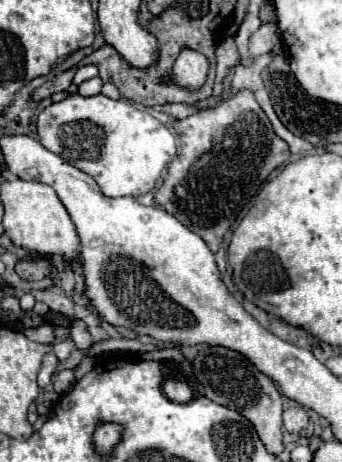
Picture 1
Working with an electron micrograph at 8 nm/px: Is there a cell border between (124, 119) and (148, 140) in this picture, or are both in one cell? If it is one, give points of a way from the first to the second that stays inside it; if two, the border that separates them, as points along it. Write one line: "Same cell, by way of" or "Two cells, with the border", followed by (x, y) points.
Same cell, by way of (141, 132)

